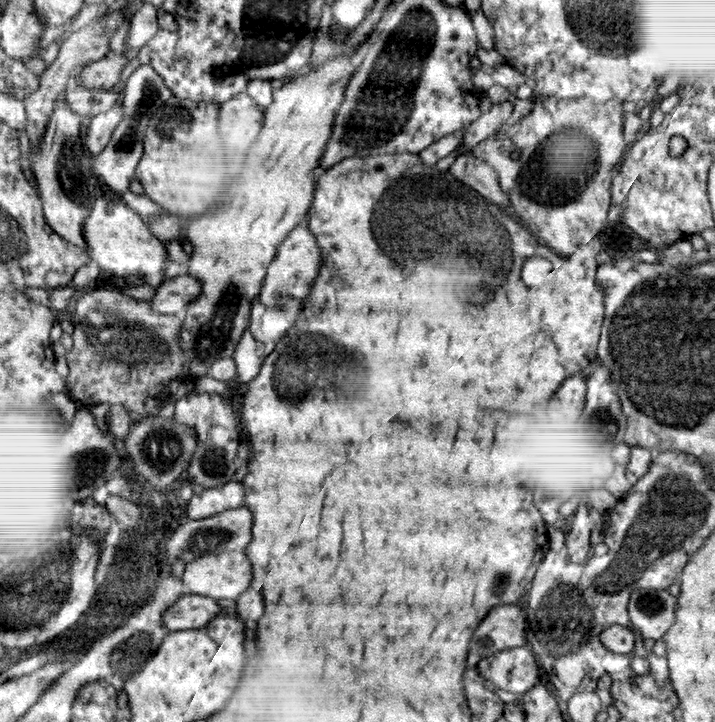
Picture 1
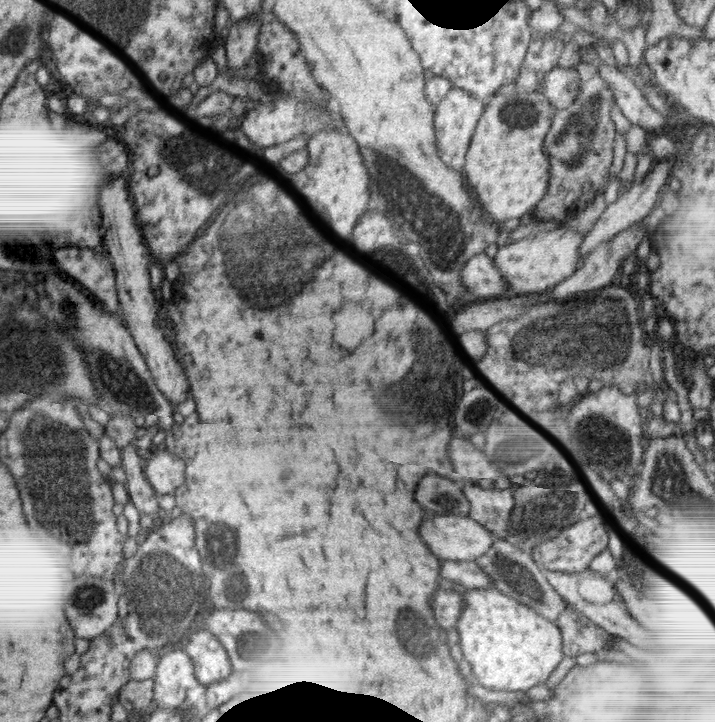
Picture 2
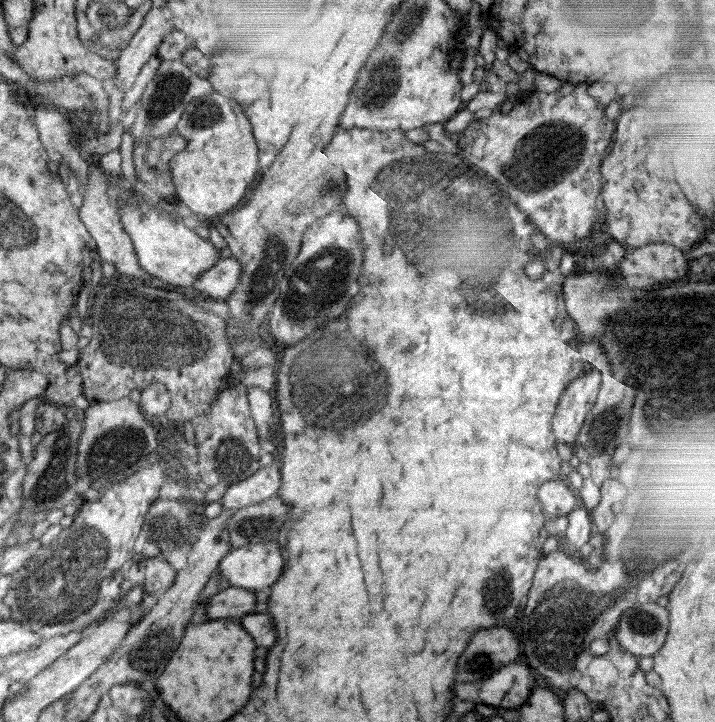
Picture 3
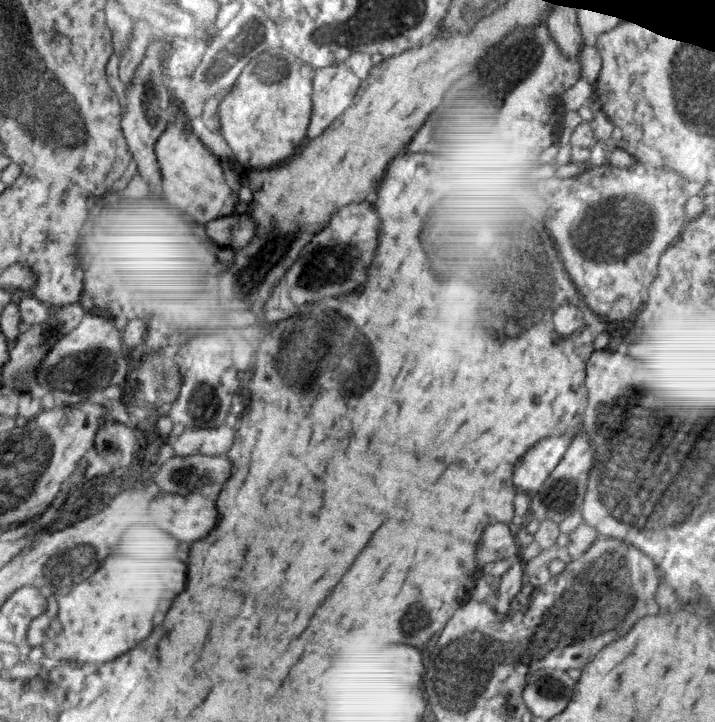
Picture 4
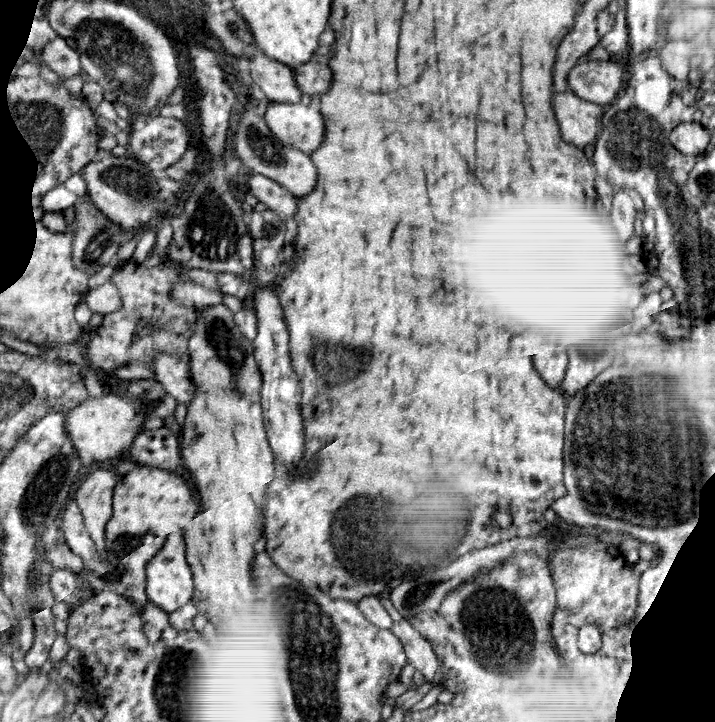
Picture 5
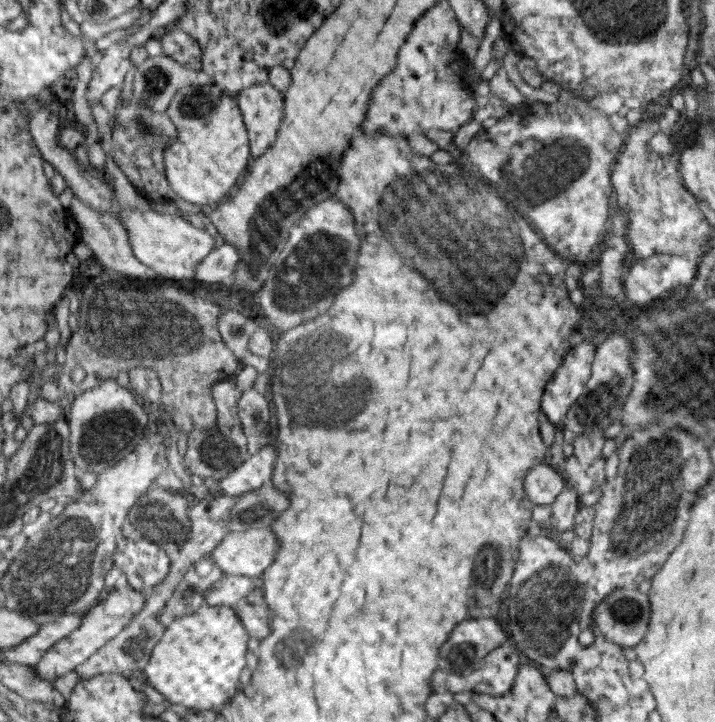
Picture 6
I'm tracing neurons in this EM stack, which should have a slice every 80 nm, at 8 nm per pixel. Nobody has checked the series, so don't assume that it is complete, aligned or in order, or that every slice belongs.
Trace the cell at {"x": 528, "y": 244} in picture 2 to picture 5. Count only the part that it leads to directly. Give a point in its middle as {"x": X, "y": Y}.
{"x": 101, "y": 427}

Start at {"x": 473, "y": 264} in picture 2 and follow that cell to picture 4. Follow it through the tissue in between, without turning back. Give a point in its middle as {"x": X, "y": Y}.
{"x": 234, "y": 232}

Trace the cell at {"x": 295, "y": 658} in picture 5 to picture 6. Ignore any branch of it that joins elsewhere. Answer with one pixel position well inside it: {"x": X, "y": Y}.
{"x": 430, "y": 91}

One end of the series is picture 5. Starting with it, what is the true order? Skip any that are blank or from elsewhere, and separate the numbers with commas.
5, 1, 4, 3, 6, 2

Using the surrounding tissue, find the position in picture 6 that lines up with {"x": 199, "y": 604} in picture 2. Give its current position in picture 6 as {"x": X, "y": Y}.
{"x": 508, "y": 612}

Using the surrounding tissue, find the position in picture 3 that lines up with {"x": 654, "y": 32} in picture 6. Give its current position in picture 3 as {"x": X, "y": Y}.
{"x": 642, "y": 23}

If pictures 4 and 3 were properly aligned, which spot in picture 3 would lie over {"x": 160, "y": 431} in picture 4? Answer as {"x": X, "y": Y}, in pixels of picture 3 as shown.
{"x": 201, "y": 494}

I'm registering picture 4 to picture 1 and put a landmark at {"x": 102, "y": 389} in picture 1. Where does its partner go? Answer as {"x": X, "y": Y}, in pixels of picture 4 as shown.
{"x": 120, "y": 303}

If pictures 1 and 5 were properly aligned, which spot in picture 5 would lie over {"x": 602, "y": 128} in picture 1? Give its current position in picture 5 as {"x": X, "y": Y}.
{"x": 524, "y": 673}

